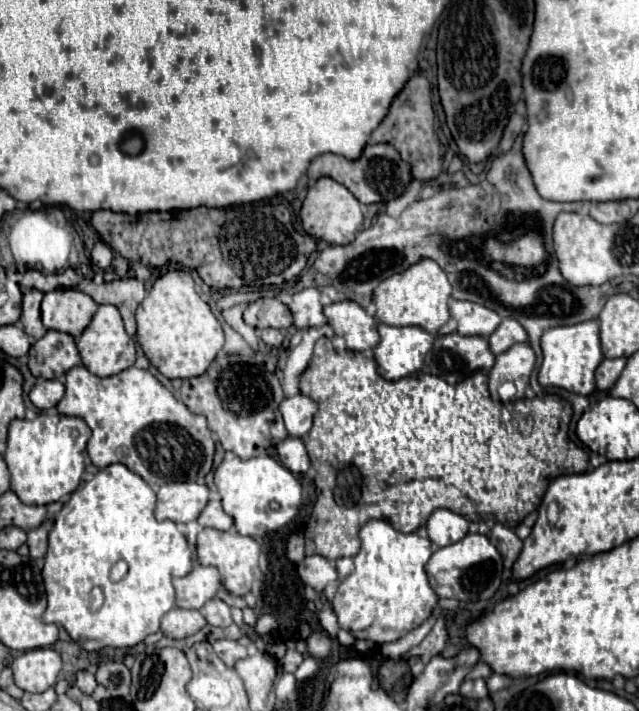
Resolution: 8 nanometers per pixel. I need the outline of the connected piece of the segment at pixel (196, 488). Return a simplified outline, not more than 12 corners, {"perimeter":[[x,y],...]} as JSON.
{"perimeter":[[170,482],[158,490],[156,518],[196,520],[208,486]]}

